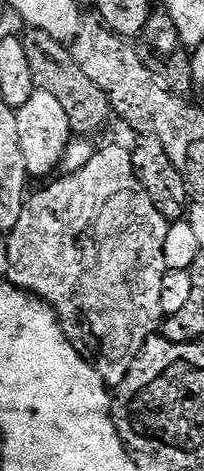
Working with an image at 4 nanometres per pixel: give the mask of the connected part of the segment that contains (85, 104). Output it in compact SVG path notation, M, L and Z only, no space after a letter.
M28 28L27 34L22 34L25 59L29 59L29 71L33 75L33 83L36 89L49 91L61 102L61 108L65 115L69 115L69 123L72 130L79 135L87 135L90 129L95 129L98 125L103 125L107 121L107 116L112 116L111 104L107 101L107 95L93 79L85 79L81 67L77 67L70 56L58 57L47 44L52 44L53 38L40 29Z

